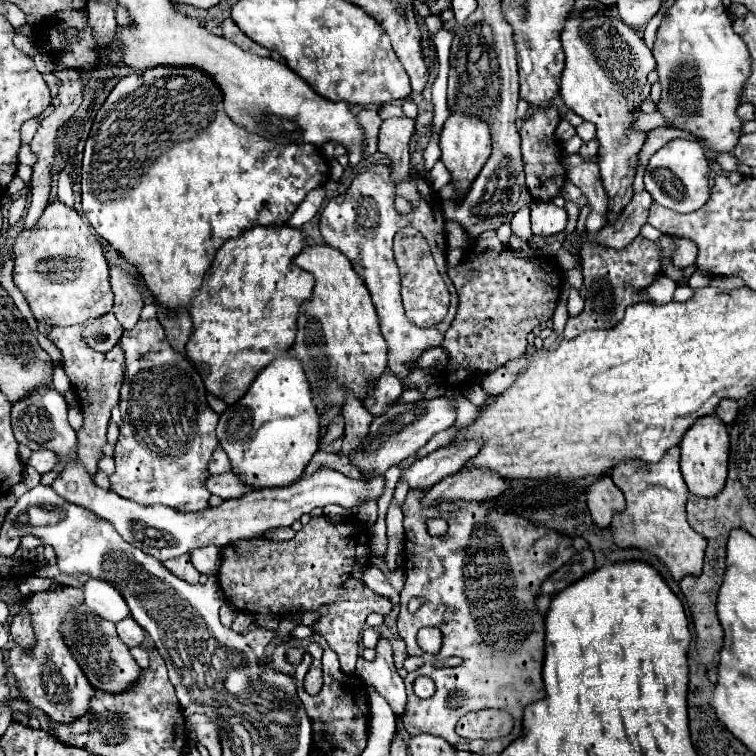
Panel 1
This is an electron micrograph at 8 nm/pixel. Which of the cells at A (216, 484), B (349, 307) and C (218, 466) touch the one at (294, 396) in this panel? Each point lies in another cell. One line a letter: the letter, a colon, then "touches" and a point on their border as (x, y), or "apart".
A: touches (242, 479)
B: touches (307, 379)
C: touches (228, 456)

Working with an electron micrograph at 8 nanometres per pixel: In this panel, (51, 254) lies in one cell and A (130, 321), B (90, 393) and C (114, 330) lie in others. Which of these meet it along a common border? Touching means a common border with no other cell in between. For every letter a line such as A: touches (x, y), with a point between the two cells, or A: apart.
A: touches (110, 288)
B: touches (65, 326)
C: touches (97, 317)

